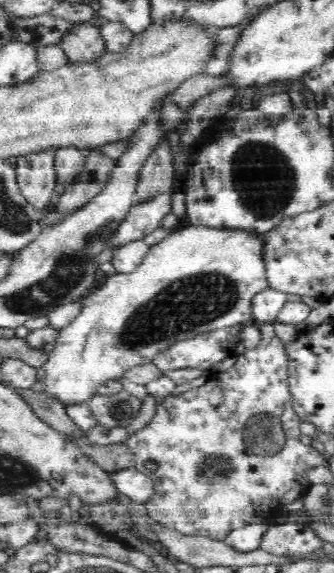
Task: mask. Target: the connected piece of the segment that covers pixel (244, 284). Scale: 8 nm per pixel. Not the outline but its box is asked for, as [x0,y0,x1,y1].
[41,224,268,407]

